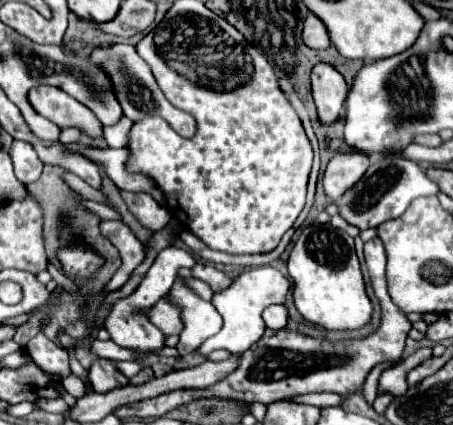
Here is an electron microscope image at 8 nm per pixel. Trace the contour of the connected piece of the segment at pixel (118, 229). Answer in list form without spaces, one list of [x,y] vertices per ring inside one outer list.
[[[101,221],[101,233],[119,249],[123,261],[123,265],[117,269],[111,281],[103,287],[103,293],[109,293],[119,289],[131,277],[133,269],[143,263],[147,251],[145,245],[133,235],[133,231],[121,221]]]

